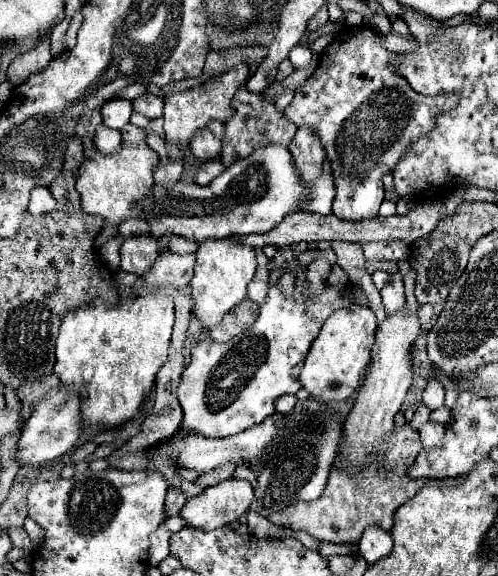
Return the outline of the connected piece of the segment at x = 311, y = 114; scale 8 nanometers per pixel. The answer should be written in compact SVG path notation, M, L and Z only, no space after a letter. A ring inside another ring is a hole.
M343 27L335 35L333 43L323 51L317 71L295 89L295 97L285 109L285 117L289 117L297 127L307 125L319 135L327 157L331 159L335 177L337 195L333 201L333 215L343 221L363 221L377 217L379 205L383 201L381 177L393 171L397 161L407 153L411 141L431 131L439 111L447 111L457 105L455 93L443 93L435 97L415 93L411 85L395 71L401 61L403 55L389 53L381 47L381 37L371 27Z

